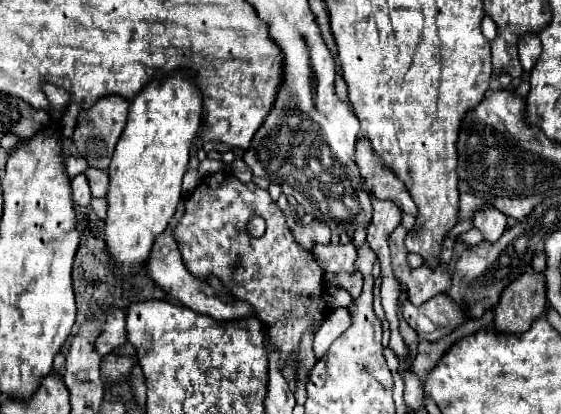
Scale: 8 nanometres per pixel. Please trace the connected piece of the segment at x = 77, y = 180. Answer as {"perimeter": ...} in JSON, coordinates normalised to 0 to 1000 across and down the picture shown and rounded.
{"perimeter":[[[152,418],[134,423],[134,428],[127,432],[127,452],[130,452],[130,481],[134,481],[134,490],[144,495],[144,500],[155,500],[155,495],[162,490],[162,481],[166,481],[166,471],[162,471],[162,461],[159,461],[155,423],[152,423]]]}

